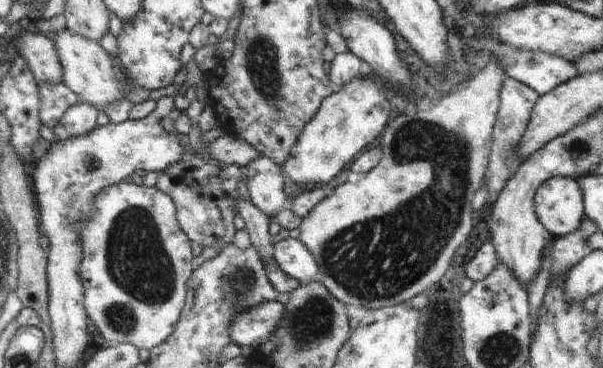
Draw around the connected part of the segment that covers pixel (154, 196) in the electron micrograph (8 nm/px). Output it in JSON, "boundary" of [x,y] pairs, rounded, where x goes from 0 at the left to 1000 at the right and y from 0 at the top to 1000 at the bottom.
{"boundary":[[[204,489],[169,514],[154,552],[159,565],[153,590],[133,614],[139,698],[131,747],[139,780],[143,859],[186,938],[216,932],[231,951],[249,951],[287,905],[307,829],[308,769],[330,709],[320,704],[315,649],[294,601],[290,552],[259,508]]]}

